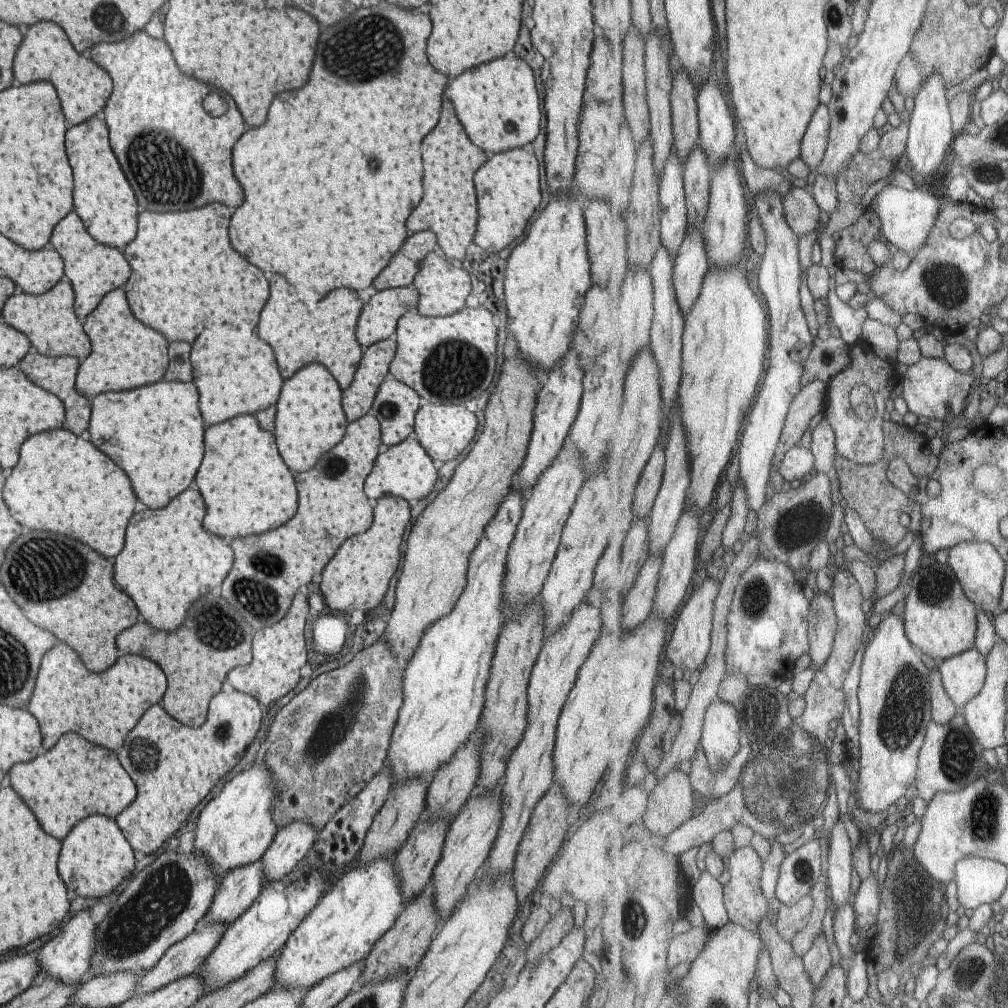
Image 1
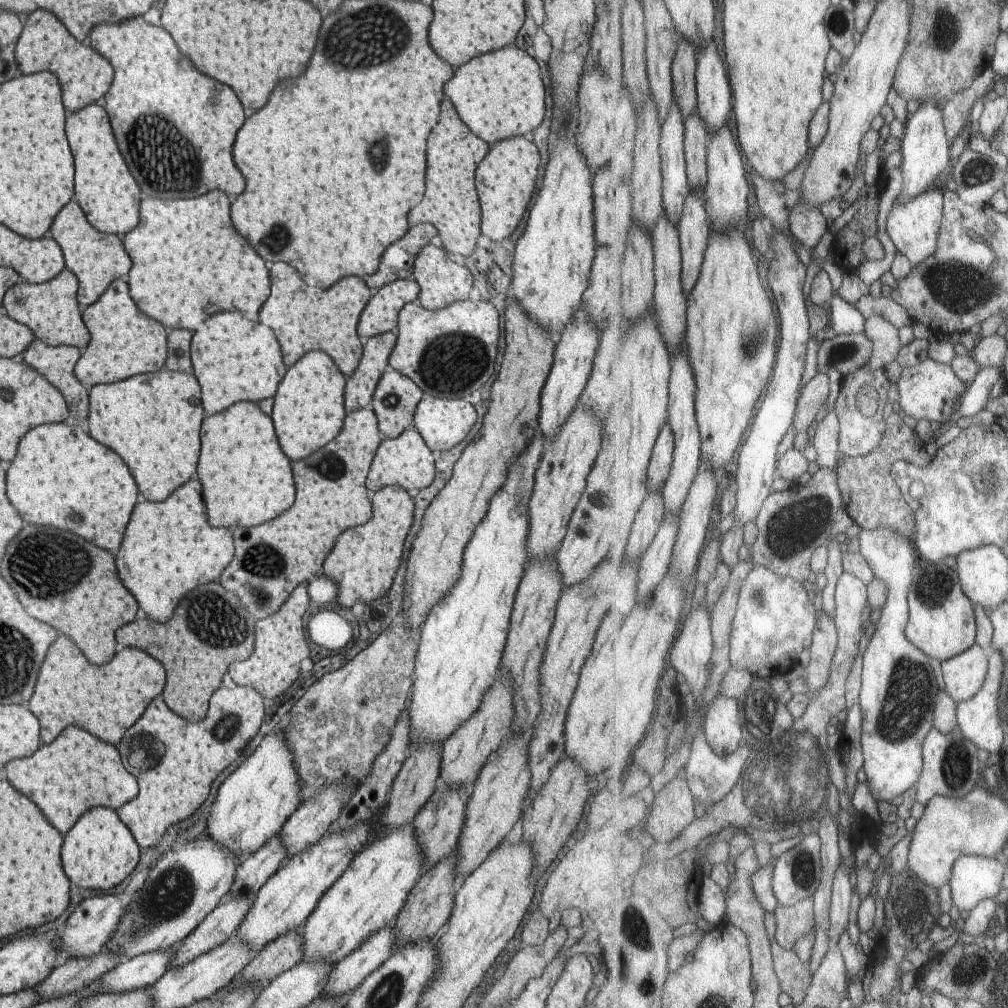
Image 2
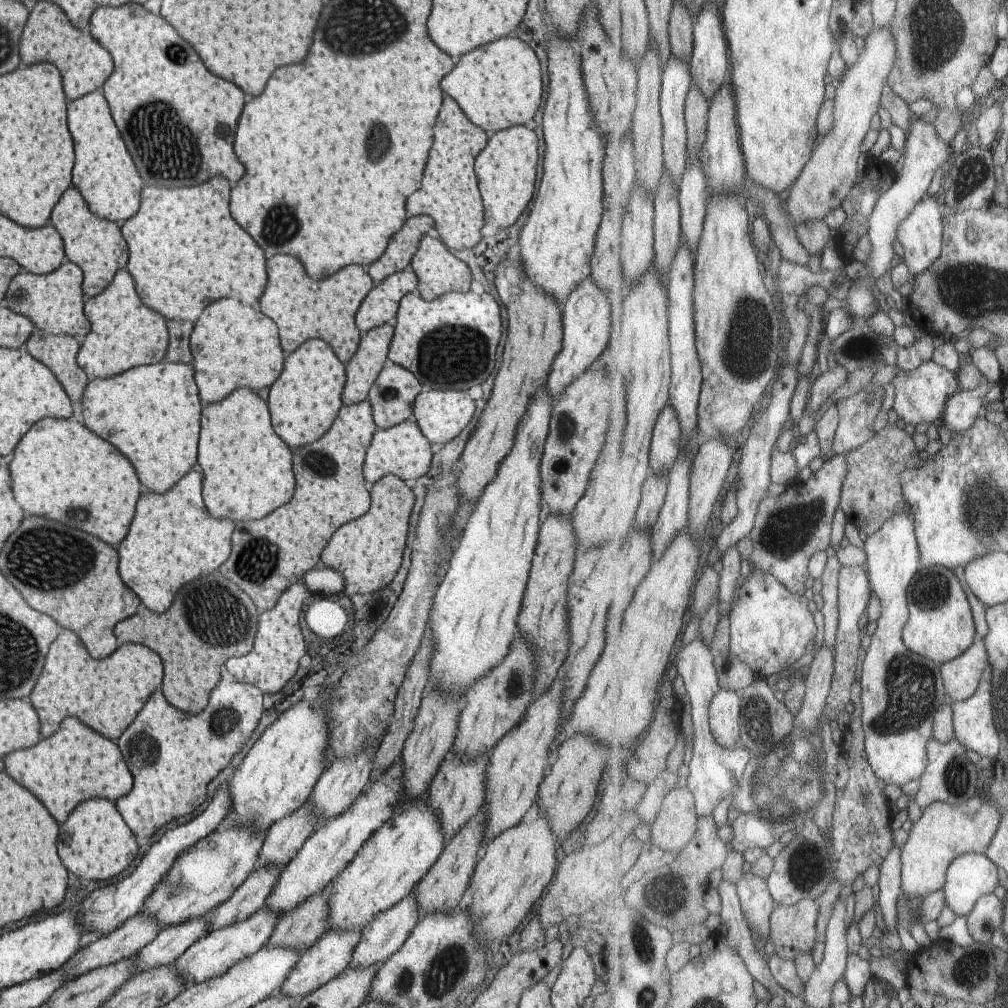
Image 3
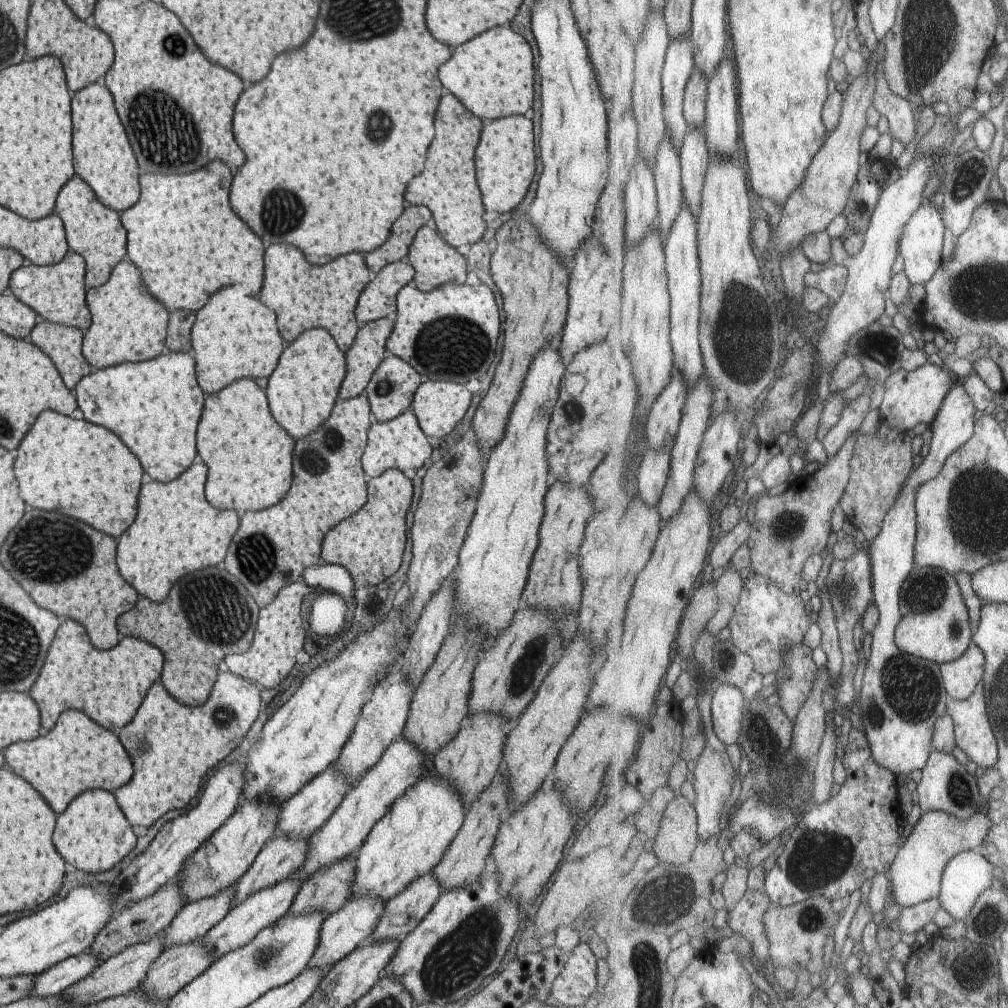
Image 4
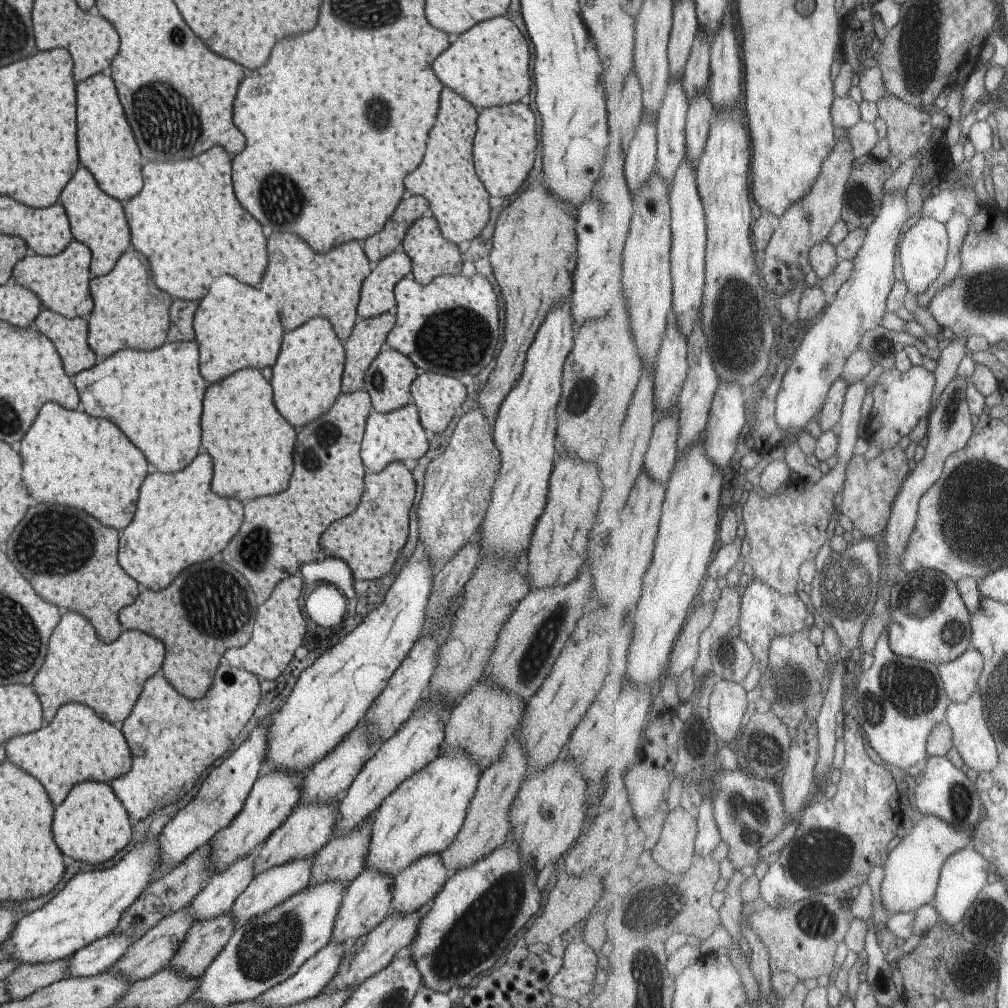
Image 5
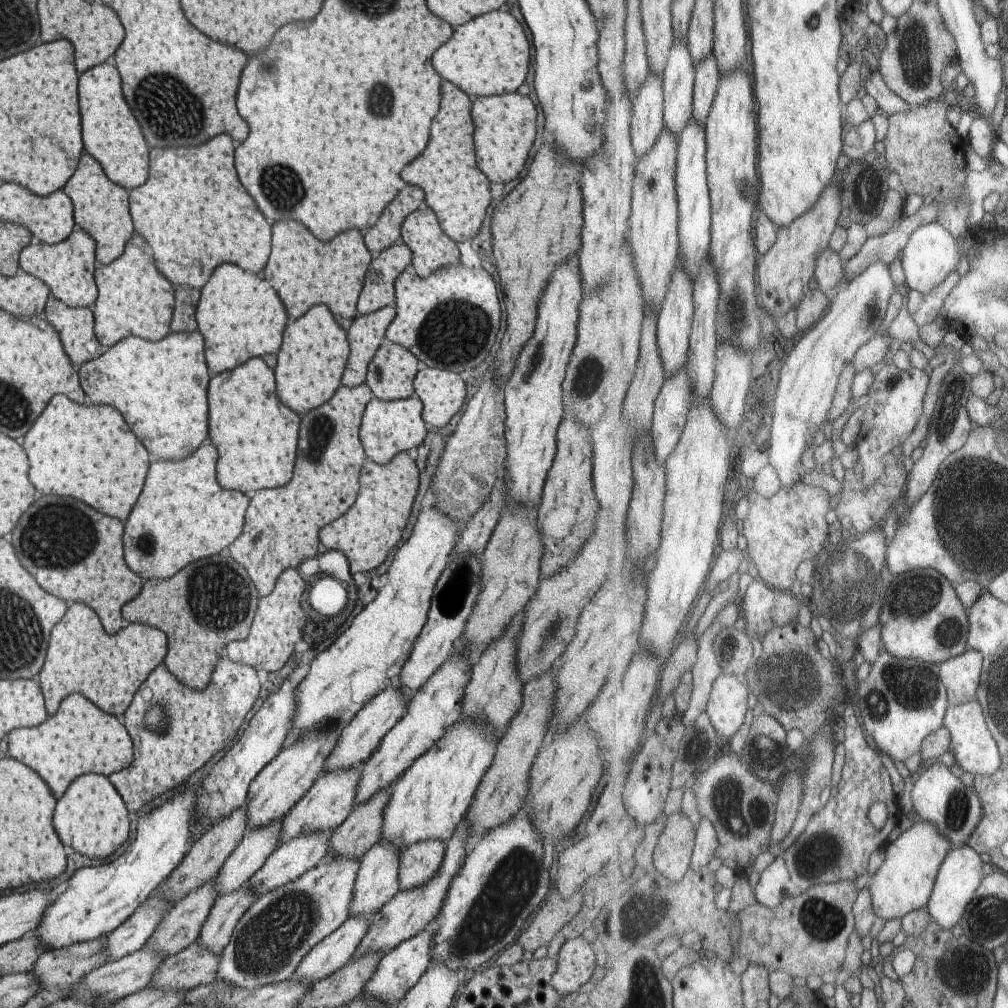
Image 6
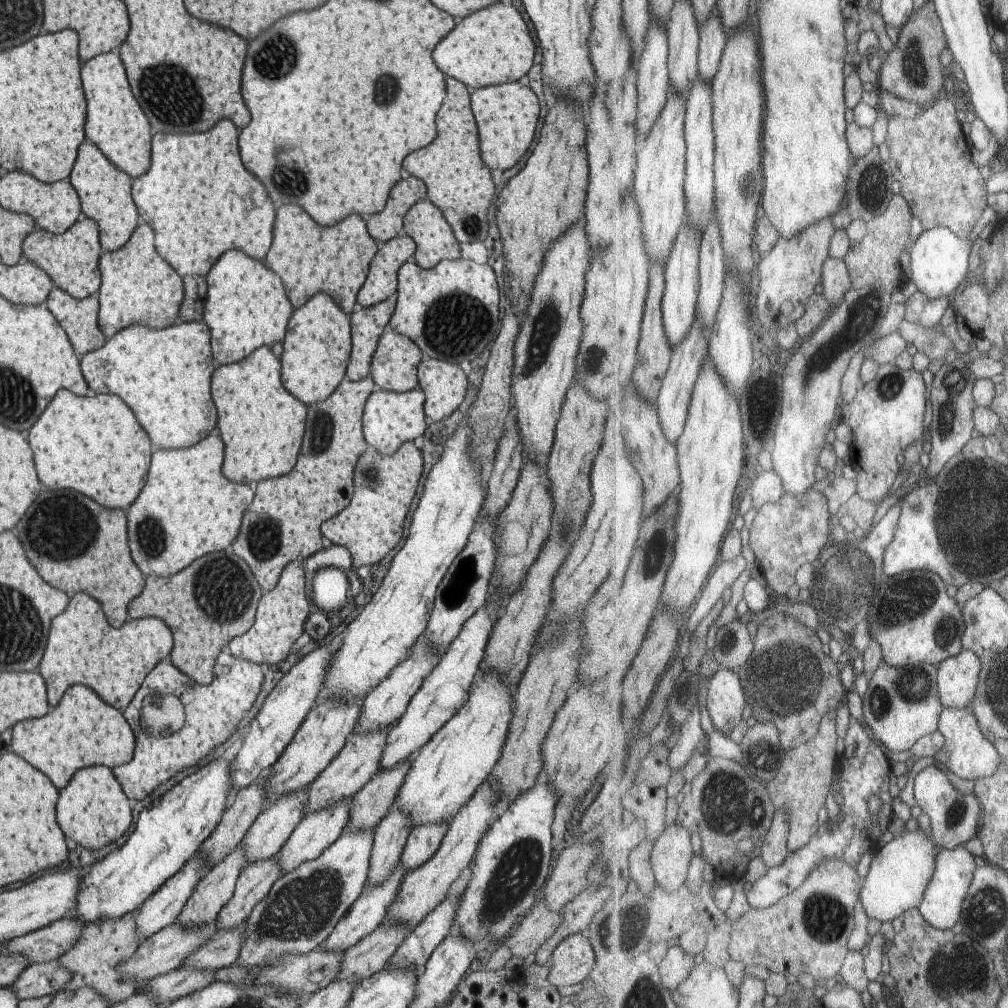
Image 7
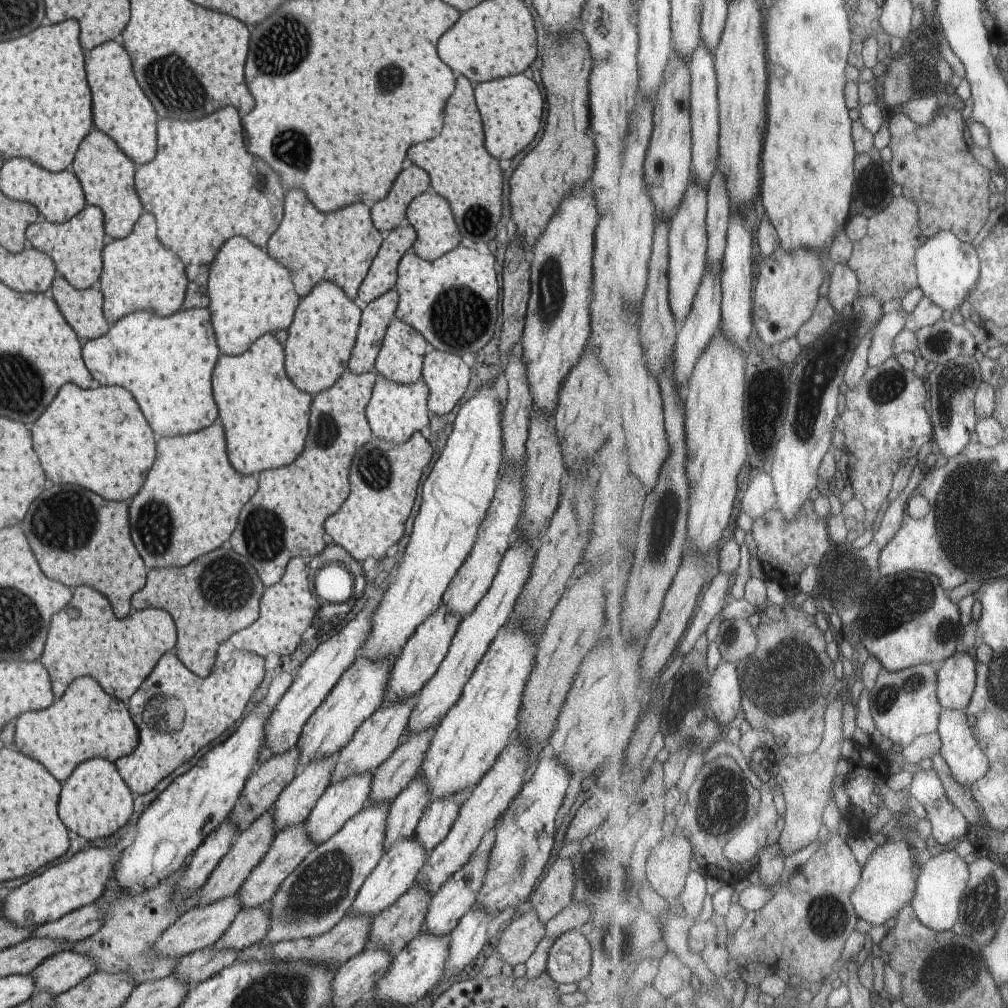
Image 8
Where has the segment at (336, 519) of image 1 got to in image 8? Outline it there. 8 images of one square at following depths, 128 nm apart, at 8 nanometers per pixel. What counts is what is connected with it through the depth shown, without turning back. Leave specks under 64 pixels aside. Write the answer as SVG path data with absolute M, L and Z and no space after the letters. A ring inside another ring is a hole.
M349 369L343 370L337 382L313 396L308 414L308 432L299 456L283 468L275 470L263 470L257 474L259 488L255 494L241 507L237 524L230 534L226 545L233 552L240 554L255 569L259 580L264 587L275 584L285 570L287 562L291 558L300 557L305 562L324 549L323 522L339 510L339 506L345 502L349 494L348 472L351 459L355 452L363 446L371 437L371 431L365 418L365 407L369 400L373 385L375 384L375 372L365 374L351 374Z

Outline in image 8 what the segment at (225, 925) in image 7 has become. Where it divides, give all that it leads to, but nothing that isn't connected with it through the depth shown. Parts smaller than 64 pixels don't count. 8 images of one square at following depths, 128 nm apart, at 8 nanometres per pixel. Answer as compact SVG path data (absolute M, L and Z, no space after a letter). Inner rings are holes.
M303 823L287 826L281 832L276 832L267 852L259 858L259 864L247 874L247 878L241 882L241 886L236 891L239 908L253 908L267 904L269 898L279 888L280 882L283 882L283 879L291 874L291 870L295 870L295 866L299 866L299 862L313 849L313 842L311 842L311 838L307 838L307 832L303 830Z

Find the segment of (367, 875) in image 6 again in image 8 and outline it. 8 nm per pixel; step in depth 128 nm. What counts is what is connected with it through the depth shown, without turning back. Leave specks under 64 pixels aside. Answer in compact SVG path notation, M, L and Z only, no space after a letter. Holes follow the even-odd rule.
M417 773L387 808L383 852L387 852L395 842L407 840L409 836L412 836L428 803L429 792L427 792L425 780Z

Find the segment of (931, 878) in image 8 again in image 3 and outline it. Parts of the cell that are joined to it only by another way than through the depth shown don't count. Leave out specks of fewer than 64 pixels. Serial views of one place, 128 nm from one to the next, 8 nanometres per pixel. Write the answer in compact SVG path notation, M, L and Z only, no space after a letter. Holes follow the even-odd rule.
M967 853L956 858L944 886L949 907L959 916L970 915L979 900L999 886L999 867L986 854Z

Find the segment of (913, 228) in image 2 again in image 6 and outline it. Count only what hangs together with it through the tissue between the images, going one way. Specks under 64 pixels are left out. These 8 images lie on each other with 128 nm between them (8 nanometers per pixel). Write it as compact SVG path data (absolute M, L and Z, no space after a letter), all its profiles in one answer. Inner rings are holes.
M935 221L923 224L911 234L907 246L903 248L901 264L906 277L907 285L914 291L922 293L931 292L939 282L947 280L951 272L964 272L966 259L961 254L959 239L941 222Z

